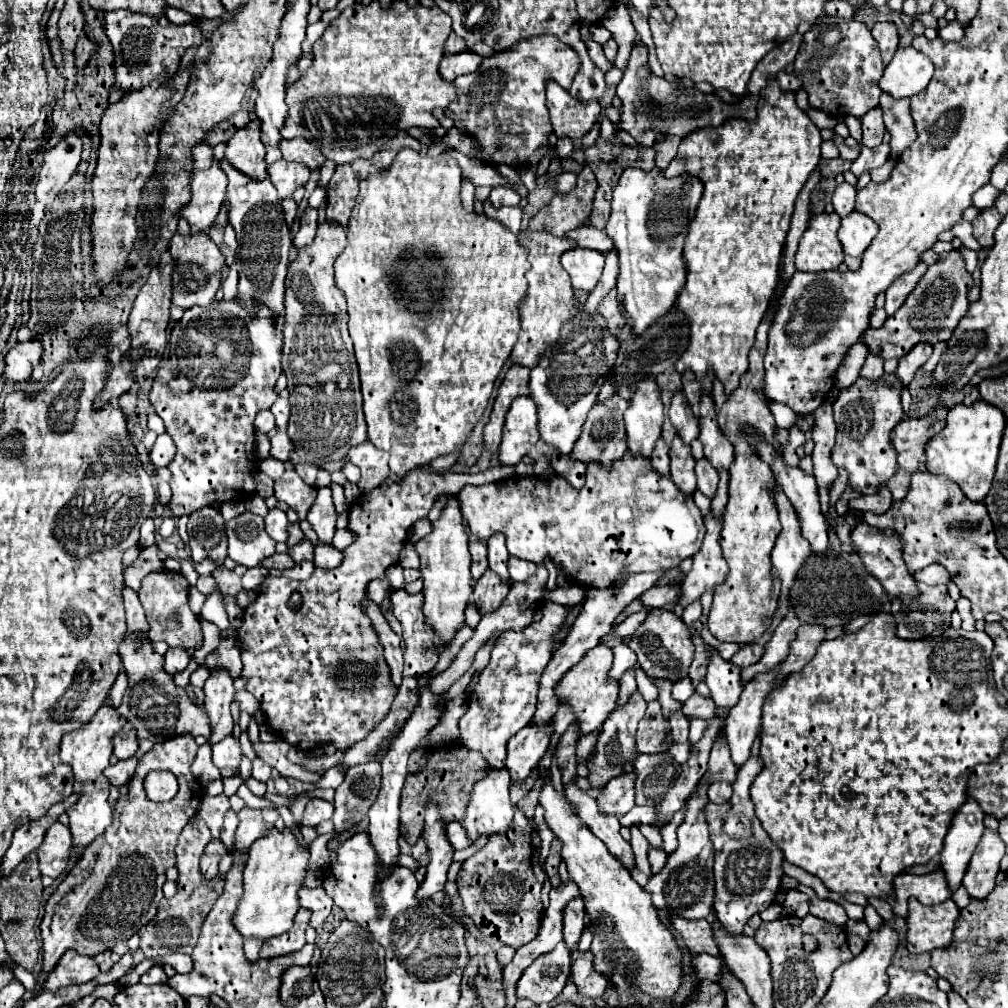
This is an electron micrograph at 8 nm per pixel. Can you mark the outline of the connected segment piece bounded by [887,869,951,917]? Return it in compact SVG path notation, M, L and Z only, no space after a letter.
M941 869L927 875L903 873L903 875L897 875L893 883L895 883L895 893L887 897L887 901L891 903L893 913L897 917L905 917L907 901L913 895L917 895L917 899L923 905L939 905L951 897L951 891L947 887L947 881Z

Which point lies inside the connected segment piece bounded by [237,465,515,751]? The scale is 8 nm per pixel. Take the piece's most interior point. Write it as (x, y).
(319, 673)

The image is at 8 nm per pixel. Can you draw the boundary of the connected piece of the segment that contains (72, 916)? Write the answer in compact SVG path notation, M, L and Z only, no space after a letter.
M177 735L177 739L155 743L149 753L167 753L163 767L177 775L179 793L167 803L153 803L147 799L141 779L129 783L129 793L113 809L113 825L97 839L99 847L91 875L59 899L51 925L47 925L47 931L41 931L45 977L67 949L95 957L97 953L109 951L117 941L127 941L157 913L163 899L161 887L165 883L165 871L175 865L177 837L189 819L197 815L203 787L191 773L191 763L197 753L193 735Z

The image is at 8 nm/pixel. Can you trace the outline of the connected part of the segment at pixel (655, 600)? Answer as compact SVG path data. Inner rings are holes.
M663 585L663 587L653 587L653 589L645 591L645 593L639 597L639 601L641 601L643 607L655 607L655 609L659 609L659 607L675 601L677 591L679 591L679 587L667 587L667 585Z

